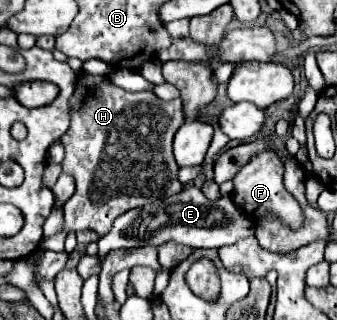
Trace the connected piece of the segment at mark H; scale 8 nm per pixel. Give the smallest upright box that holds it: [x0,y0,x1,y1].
[41,75,185,251]

